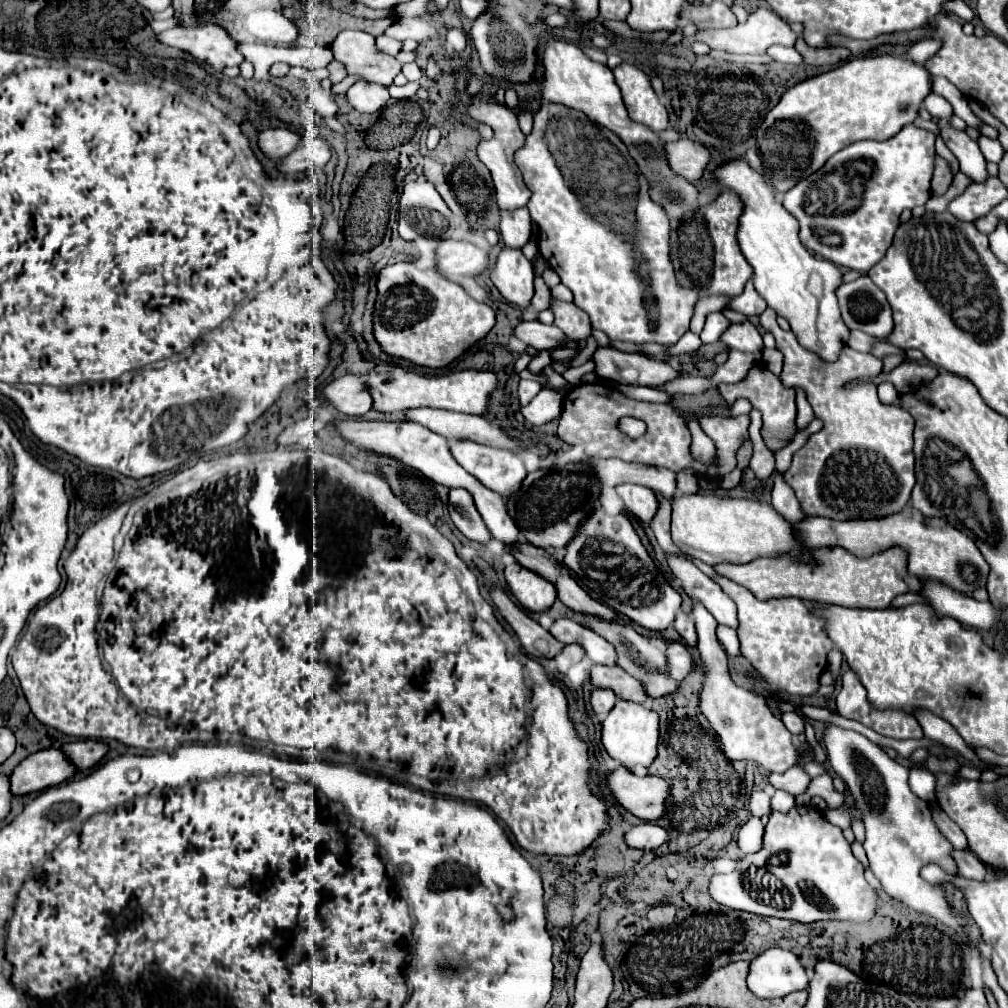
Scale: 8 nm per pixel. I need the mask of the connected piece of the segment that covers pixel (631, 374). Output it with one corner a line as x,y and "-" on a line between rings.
599,347
593,355
593,361
601,379
623,385
659,387
679,377
679,371
667,361
643,353
623,353
613,347

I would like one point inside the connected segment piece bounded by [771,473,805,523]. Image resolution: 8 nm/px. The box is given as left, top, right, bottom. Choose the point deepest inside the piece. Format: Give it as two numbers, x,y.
782,499

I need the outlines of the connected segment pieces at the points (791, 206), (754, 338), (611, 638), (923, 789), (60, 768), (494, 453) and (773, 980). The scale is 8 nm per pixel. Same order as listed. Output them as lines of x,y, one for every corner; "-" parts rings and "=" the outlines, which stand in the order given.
913,123
905,125
895,137
885,141
857,141
837,155
833,155
825,167
815,175
799,181
793,189
783,195
783,207
799,221
801,243
829,259
831,263
847,269
869,271
877,261
881,261
893,241
899,227
899,217
903,209
913,209
925,205
931,197
931,177
935,169
935,135
=
743,321
743,323
731,323
727,327
727,331
721,335
721,341
731,347
731,349
739,349
739,351
761,351
763,349
763,339
761,333
757,331
757,327
751,321
=
583,617
583,619
589,625
589,629
597,631
601,637
605,637
609,643
615,645
615,649
619,653
619,659
617,659
619,667
623,667
627,673
633,673
633,677
637,677
645,685
645,689
649,689
651,697
663,697
663,695
673,693
673,691
677,691
681,687
681,681
671,679
667,675
669,663
667,663
663,645
649,639
647,635
641,635
637,631
637,627
629,619
627,619
627,625
605,625
605,621
597,621
595,617
=
911,769
909,785
911,785
911,791
913,791
919,799
925,799
927,803
935,803
935,799
933,799
935,777
933,777
931,771
927,771
927,769
=
43,749
17,765
17,769
11,773
11,789
15,795
43,791
67,781
75,773
75,765
61,749
=
457,439
451,443
451,453
467,473
477,477
485,487
501,493
503,499
517,491
527,475
521,457
507,449
487,447
471,439
=
767,949
751,961
749,989
763,999
785,997
793,991
805,991
809,977
799,959
787,949

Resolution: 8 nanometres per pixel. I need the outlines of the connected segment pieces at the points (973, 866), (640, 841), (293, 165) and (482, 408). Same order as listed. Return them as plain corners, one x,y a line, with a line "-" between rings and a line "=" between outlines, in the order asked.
969,849
951,851
951,857
955,859
955,865
957,865
957,873
959,875
963,875
967,879
975,879
975,881
983,881
987,877
985,865
=
643,823
637,827
631,827
625,833
625,839
631,847
641,849
641,851
653,851
657,847
661,847
663,843
671,841
669,831
665,831
663,827
659,827
657,823
=
317,137
311,141
303,141
289,157
279,161
281,173
297,175
301,171
319,171
331,159
331,149
325,139
=
379,363
367,375
369,391
373,393
373,409
389,411
389,413
403,413
415,407
433,407
445,411
461,411
471,415
483,415
489,409
489,401
493,391
497,389
497,375
491,371
453,371
439,377
427,377
413,371
403,369
401,365

